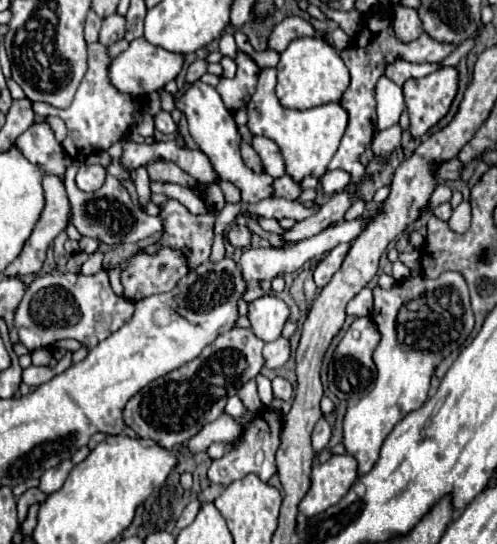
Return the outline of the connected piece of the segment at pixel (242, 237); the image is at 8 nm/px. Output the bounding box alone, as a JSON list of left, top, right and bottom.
[227,224,251,248]

